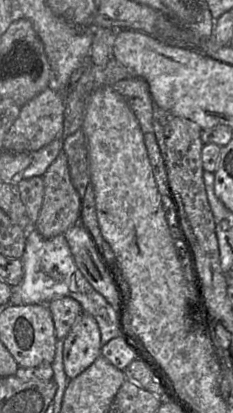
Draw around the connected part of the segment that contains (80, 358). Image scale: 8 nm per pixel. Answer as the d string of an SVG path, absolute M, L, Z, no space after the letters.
M83 312L64 339L63 364L71 380L89 368L101 355L101 333L97 321Z

